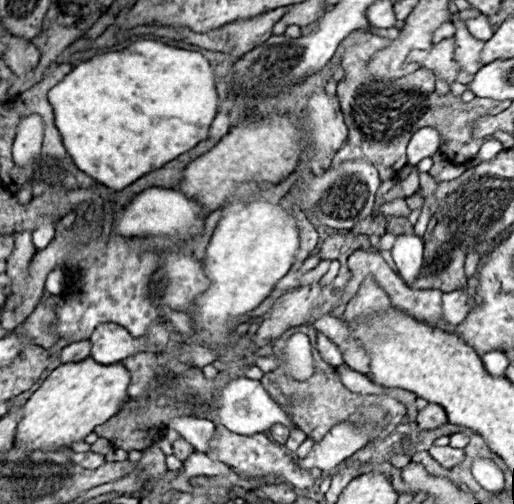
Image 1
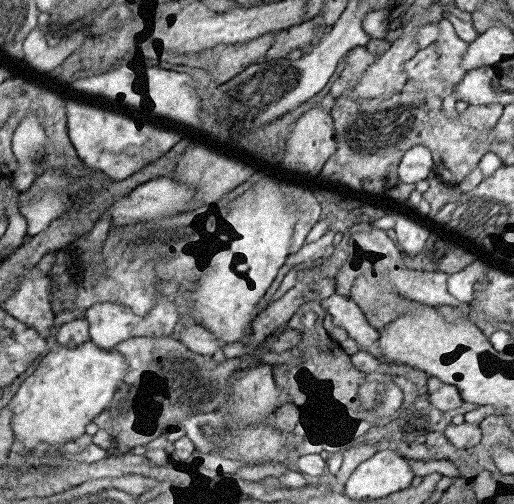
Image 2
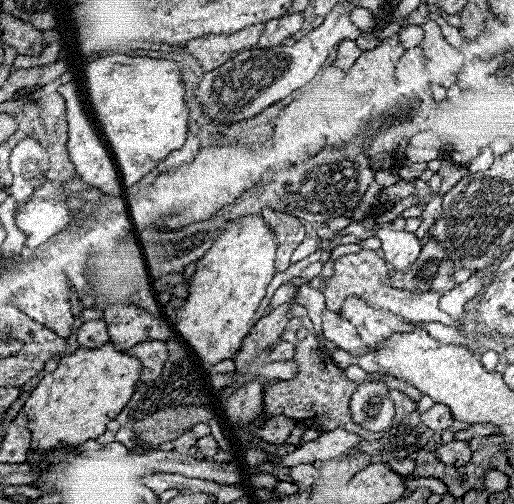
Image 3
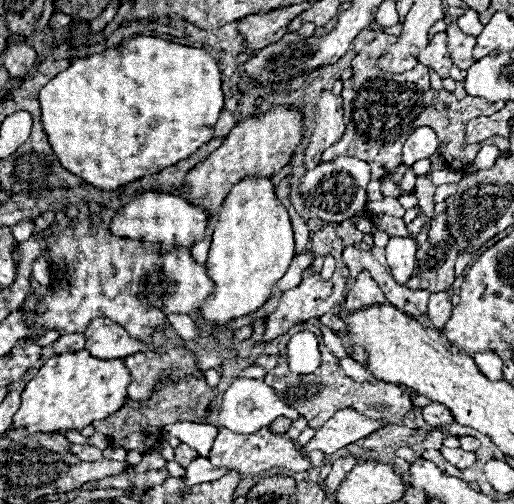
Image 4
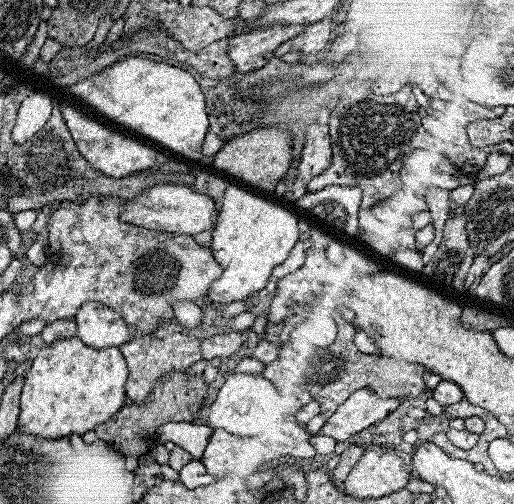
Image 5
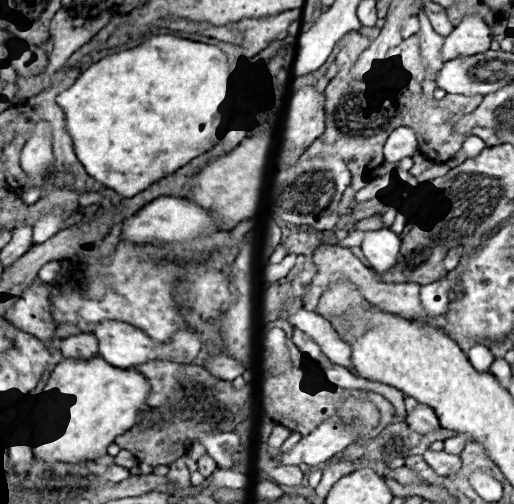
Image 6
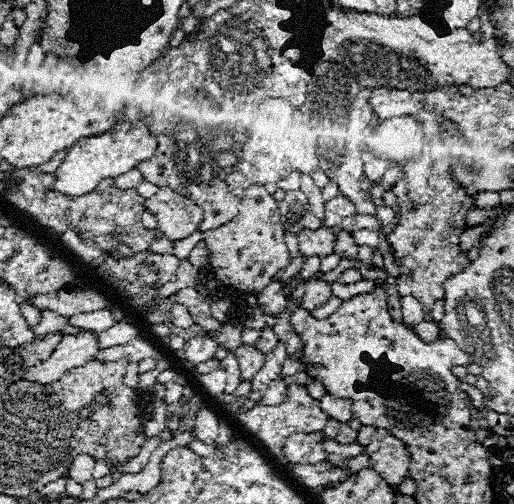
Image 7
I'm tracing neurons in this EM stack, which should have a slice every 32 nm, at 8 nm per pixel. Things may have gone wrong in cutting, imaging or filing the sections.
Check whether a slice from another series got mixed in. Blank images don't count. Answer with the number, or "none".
7

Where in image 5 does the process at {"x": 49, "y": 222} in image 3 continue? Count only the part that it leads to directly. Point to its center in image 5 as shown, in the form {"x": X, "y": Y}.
{"x": 24, "y": 221}

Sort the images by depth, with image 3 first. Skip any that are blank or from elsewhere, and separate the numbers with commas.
3, 2, 6, 1, 4, 5

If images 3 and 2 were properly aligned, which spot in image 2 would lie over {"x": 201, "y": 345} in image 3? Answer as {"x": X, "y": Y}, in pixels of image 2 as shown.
{"x": 214, "y": 327}

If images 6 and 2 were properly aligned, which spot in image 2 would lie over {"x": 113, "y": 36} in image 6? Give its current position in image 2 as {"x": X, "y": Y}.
{"x": 86, "y": 58}

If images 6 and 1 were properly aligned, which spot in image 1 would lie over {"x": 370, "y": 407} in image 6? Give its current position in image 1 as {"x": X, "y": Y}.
{"x": 382, "y": 411}

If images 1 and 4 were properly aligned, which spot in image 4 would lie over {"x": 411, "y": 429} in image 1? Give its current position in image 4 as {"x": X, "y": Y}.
{"x": 418, "y": 426}

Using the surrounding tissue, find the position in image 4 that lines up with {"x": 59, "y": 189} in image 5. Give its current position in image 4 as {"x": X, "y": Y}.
{"x": 48, "y": 199}

